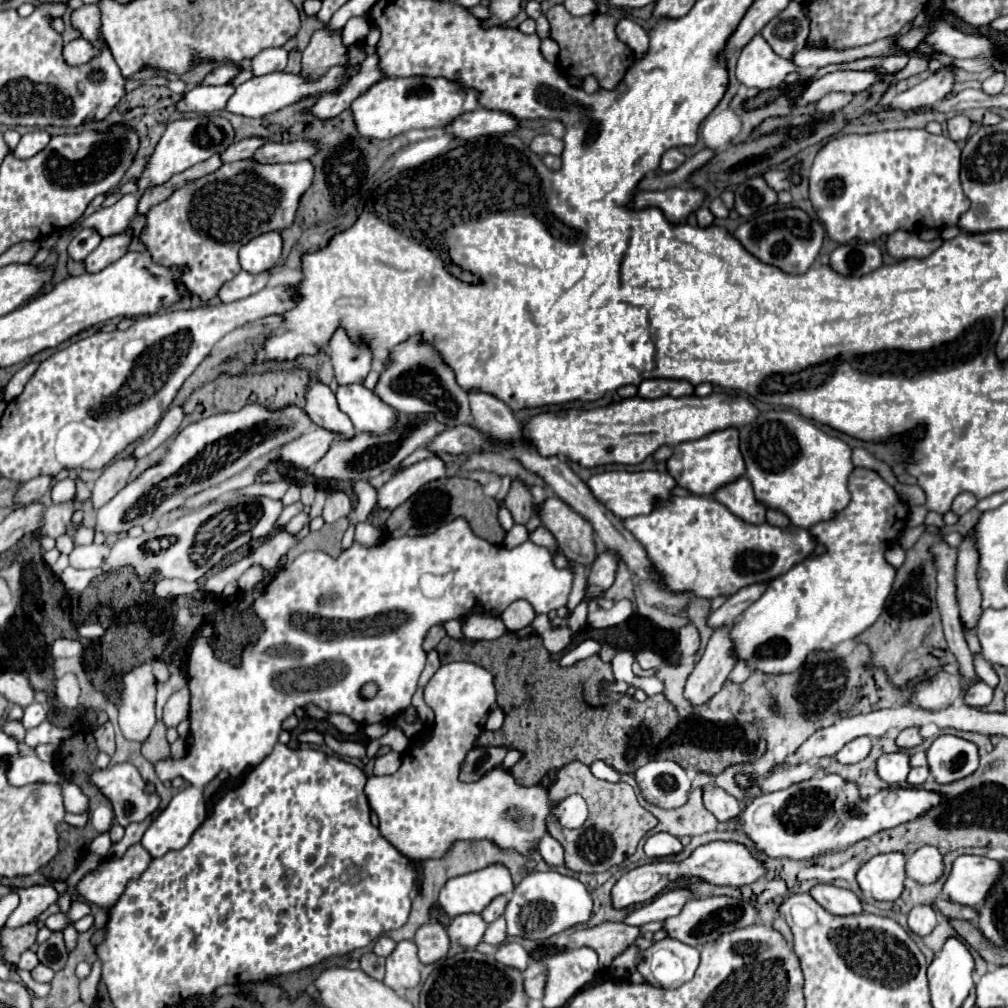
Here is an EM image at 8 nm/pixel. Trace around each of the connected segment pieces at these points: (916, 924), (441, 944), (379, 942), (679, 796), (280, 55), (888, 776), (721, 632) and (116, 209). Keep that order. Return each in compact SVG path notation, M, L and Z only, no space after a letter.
M930 905L912 907L912 911L908 915L908 925L916 935L920 935L920 937L928 935L936 927L936 909Z
M440 923L422 925L416 931L414 943L418 945L418 957L420 957L420 961L426 963L426 965L444 959L446 953L448 953L448 949L450 949L448 933L446 933L446 929Z
M378 937L376 939L376 943L374 943L374 953L378 955L378 957L388 957L392 951L394 951L394 947L396 947L396 943L390 939L390 937Z
M652 761L634 773L644 799L662 809L676 809L688 801L692 781L674 761Z
M264 49L252 59L252 71L256 77L274 73L274 71L284 71L286 61L288 61L286 49Z
M896 751L896 753L888 753L882 755L878 759L878 767L876 773L890 785L894 783L904 783L908 773L910 773L910 755L906 751Z
M730 627L716 629L702 659L696 663L696 669L686 681L686 699L692 705L706 703L714 693L720 691L736 663L738 657L734 653Z
M128 193L112 207L100 209L94 215L90 215L88 219L84 219L80 223L80 227L96 229L100 233L100 237L112 237L112 235L124 233L128 229L130 221L136 217L136 213L138 213L138 195Z

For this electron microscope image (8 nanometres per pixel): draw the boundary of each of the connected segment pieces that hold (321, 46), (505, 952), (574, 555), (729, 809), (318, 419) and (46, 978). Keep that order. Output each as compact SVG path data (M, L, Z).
M320 29L312 35L308 47L302 51L302 73L322 75L324 71L328 71L328 67L346 63L348 59L352 63L362 63L366 55L360 51L360 47L362 43L344 49L340 43L340 33L328 33L326 29Z
M504 943L502 947L498 947L496 959L500 959L500 963L508 965L508 967L516 967L520 971L524 971L530 963L530 953L520 945L520 943Z
M550 497L544 503L544 511L540 515L542 525L556 537L560 551L570 559L584 567L590 567L598 553L594 543L594 527L580 513L572 511L568 503L558 497Z
M716 789L714 793L704 793L704 805L716 815L718 821L736 819L742 813L740 801L722 789Z
M310 379L306 387L306 407L308 415L312 415L312 421L324 429L342 433L350 437L354 433L352 421L348 415L344 415L338 409L336 397L328 385L324 385L320 379Z
M44 965L34 967L30 973L32 973L32 979L38 981L38 983L50 983L52 977L54 977L54 971L48 969L48 967L44 967Z

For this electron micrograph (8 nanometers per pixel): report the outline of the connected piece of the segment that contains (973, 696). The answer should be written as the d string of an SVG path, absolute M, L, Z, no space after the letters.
M978 681L974 683L966 695L964 695L964 703L970 705L970 707L986 707L990 701L992 701L992 695L994 695L994 689L990 685L986 685L984 681Z

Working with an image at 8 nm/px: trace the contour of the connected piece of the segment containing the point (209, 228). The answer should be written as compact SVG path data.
M240 159L234 163L224 163L210 175L204 175L196 181L190 181L176 189L166 201L154 205L144 213L146 223L140 233L140 243L152 255L152 261L164 267L178 267L182 273L178 277L178 285L182 285L188 295L196 295L202 301L210 301L218 295L220 287L240 273L238 249L246 245L250 239L270 233L284 231L294 225L296 211L302 195L314 181L314 165L312 161L296 161L296 163L258 163L254 159Z

